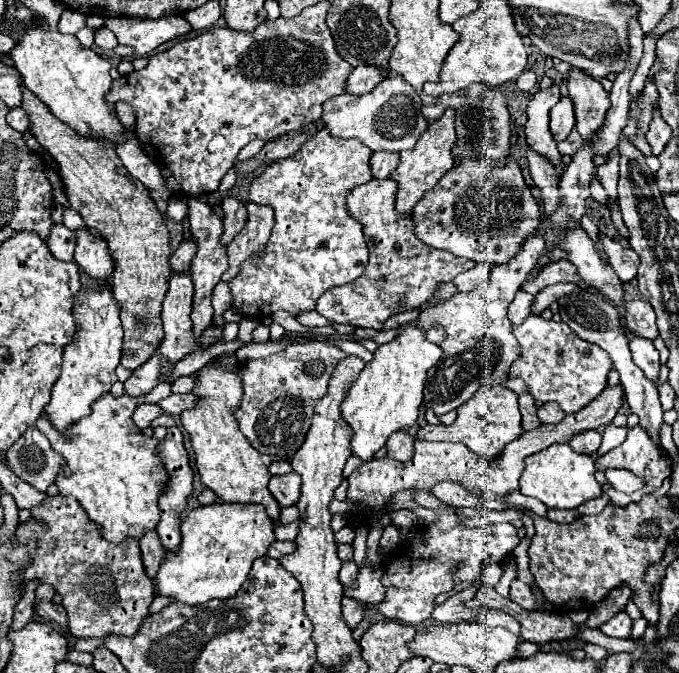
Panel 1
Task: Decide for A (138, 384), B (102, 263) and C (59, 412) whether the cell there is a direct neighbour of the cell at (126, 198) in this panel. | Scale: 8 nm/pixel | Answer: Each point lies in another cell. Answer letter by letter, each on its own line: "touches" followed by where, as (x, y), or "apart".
A: touches (144, 362)
B: touches (110, 257)
C: touches (120, 320)

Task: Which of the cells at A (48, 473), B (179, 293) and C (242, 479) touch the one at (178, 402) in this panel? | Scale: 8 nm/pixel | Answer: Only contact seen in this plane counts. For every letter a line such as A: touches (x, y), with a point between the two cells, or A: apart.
A: apart
B: apart
C: touches (192, 406)

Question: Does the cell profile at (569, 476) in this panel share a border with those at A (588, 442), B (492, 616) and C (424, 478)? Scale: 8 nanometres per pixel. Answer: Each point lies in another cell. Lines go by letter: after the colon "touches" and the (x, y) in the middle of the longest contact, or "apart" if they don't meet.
A: touches (578, 451)
B: apart
C: touches (535, 453)

